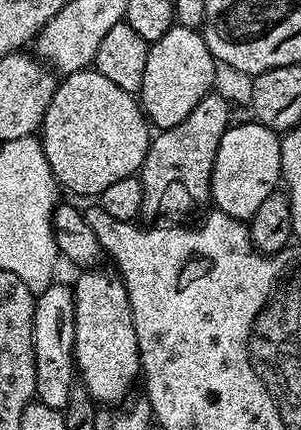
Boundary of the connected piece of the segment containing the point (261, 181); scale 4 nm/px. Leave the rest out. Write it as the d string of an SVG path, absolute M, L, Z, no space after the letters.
M254 120L228 126L213 160L211 202L214 209L240 220L250 220L253 212L261 208L265 196L276 193L278 186L275 185L280 185L282 172L280 135Z

